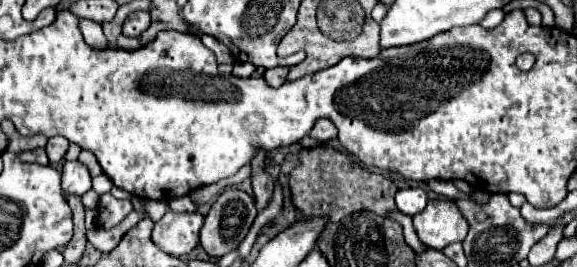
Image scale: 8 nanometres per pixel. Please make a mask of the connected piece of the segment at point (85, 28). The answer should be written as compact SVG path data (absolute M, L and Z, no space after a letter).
M81 20L79 28L81 28L83 38L85 38L85 42L89 46L93 46L93 48L107 48L109 46L109 42L107 42L107 38L105 38L105 34L103 34L103 30L101 30L101 26L97 22Z

